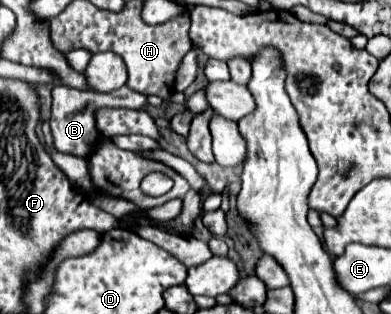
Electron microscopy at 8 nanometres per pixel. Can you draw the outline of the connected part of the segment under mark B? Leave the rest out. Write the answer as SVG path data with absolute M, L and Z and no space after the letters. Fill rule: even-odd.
M126 85L112 91L112 93L88 93L72 87L54 87L52 89L52 137L54 137L54 149L60 153L76 155L80 159L88 159L92 151L96 149L96 141L100 139L100 131L96 127L96 111L102 107L128 107L128 109L140 109L146 103L146 95L136 93L128 89Z

